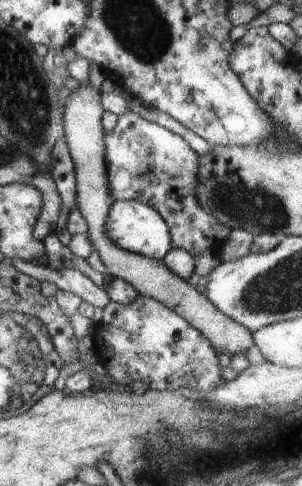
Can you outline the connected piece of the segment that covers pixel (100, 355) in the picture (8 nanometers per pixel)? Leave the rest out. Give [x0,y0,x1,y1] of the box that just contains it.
[92,294,225,393]

